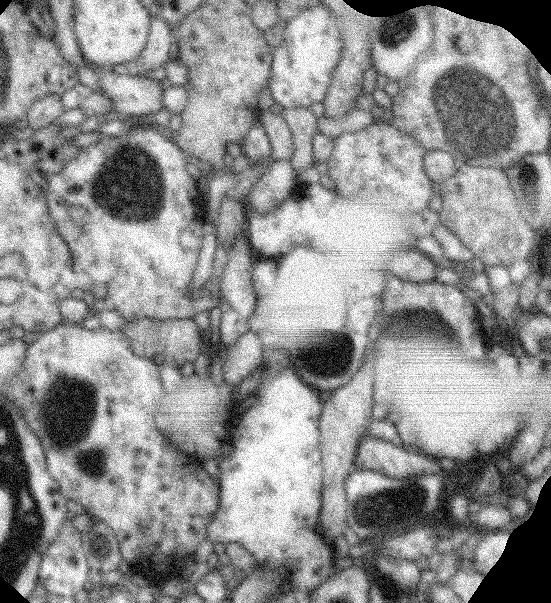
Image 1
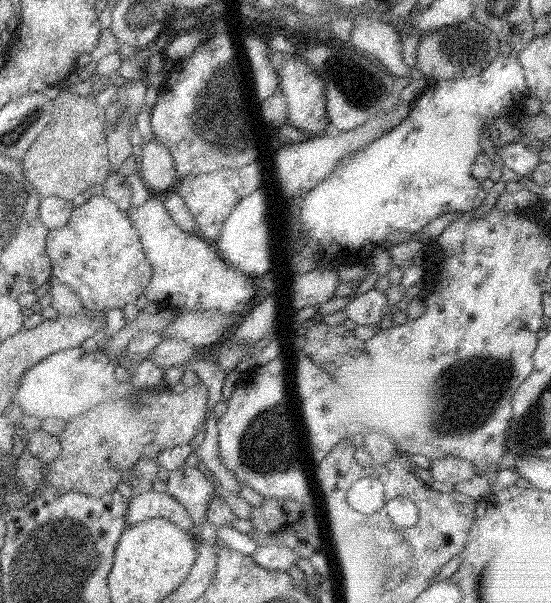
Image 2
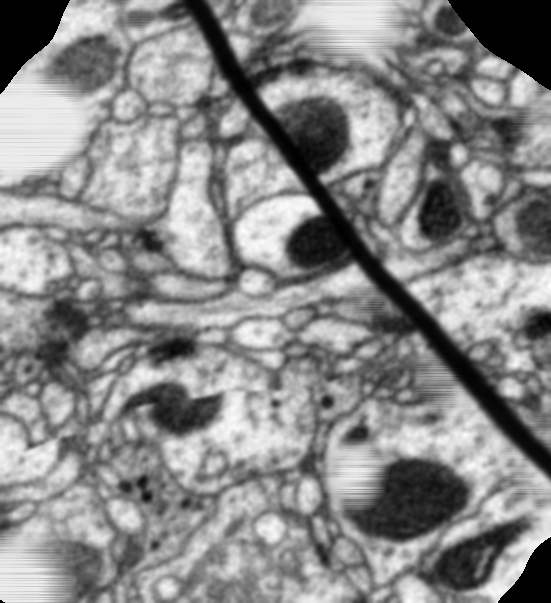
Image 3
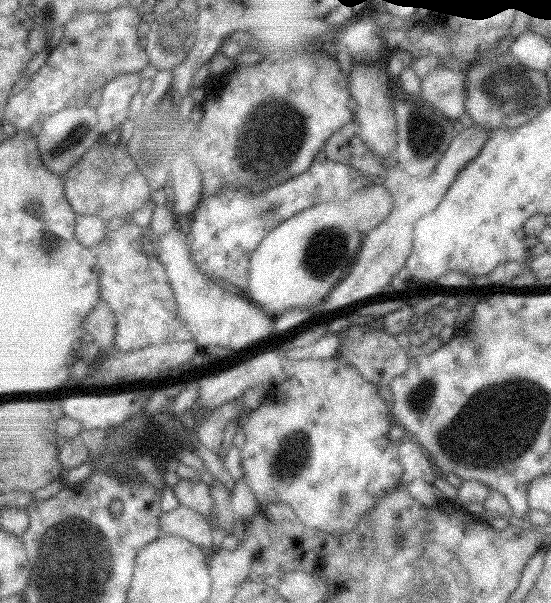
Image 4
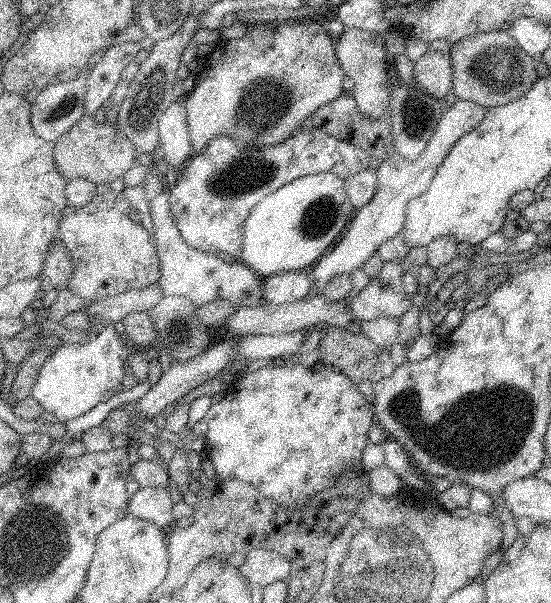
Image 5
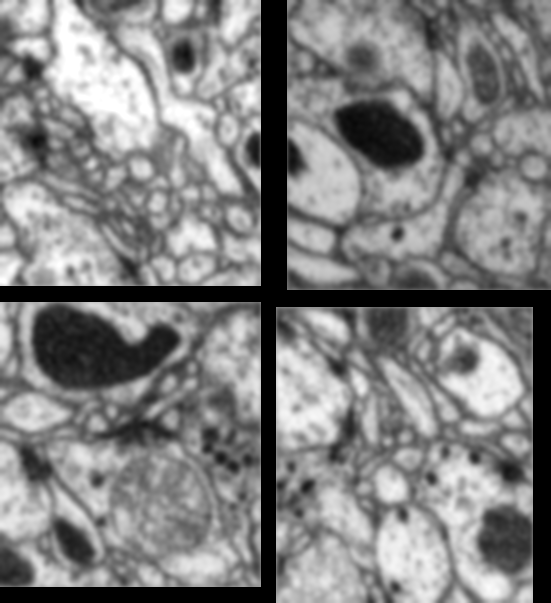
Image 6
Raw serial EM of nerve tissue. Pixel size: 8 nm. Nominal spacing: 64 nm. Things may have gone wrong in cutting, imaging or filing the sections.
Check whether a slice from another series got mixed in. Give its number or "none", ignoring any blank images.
none

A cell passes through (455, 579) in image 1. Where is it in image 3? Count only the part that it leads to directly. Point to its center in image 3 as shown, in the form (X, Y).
(526, 85)

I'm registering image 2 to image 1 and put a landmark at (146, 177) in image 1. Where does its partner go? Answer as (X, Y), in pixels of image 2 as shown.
(256, 436)

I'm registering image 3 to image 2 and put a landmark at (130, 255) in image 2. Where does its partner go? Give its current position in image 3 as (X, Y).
(155, 185)

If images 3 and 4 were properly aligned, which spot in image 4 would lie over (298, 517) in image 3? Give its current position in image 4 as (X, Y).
(442, 503)

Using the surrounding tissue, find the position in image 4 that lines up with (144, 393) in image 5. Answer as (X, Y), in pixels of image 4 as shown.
(180, 407)

